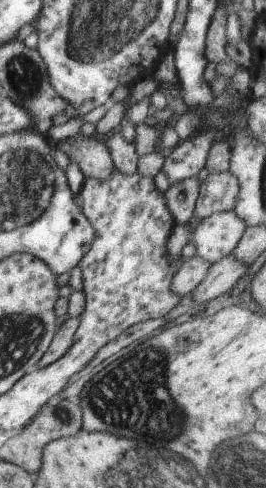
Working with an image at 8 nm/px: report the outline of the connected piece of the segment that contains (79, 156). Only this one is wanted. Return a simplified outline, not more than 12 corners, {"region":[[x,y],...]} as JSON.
{"region":[[95,136],[70,137],[53,147],[75,161],[85,178],[105,180],[115,169]]}

